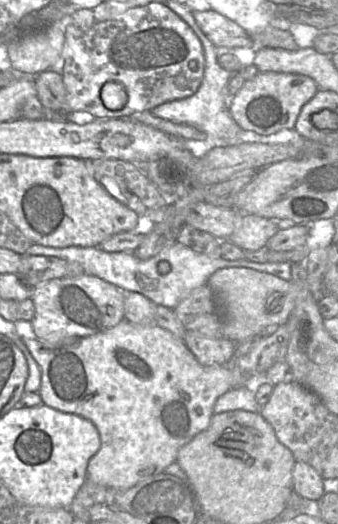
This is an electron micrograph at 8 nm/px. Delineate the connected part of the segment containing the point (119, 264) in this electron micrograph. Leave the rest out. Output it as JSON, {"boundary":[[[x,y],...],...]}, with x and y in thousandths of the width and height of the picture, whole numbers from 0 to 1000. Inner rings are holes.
{"boundary":[[[512,464],[482,473],[459,489],[414,496],[393,479],[317,481],[296,471],[234,471],[204,469],[186,473],[142,471],[121,466],[95,466],[80,477],[89,487],[160,489],[201,498],[222,498],[243,506],[249,523],[287,527],[322,540],[352,548],[367,557],[405,557],[432,565],[462,582],[515,590],[568,553],[612,542],[621,527],[642,515],[672,510],[722,510],[784,519],[828,532],[855,536],[861,527],[861,506],[855,500],[837,502],[757,502],[728,494],[675,498],[651,490],[621,490],[583,483],[559,471]],[[491,498],[503,504],[503,517],[479,525],[467,519],[467,502]]]}

